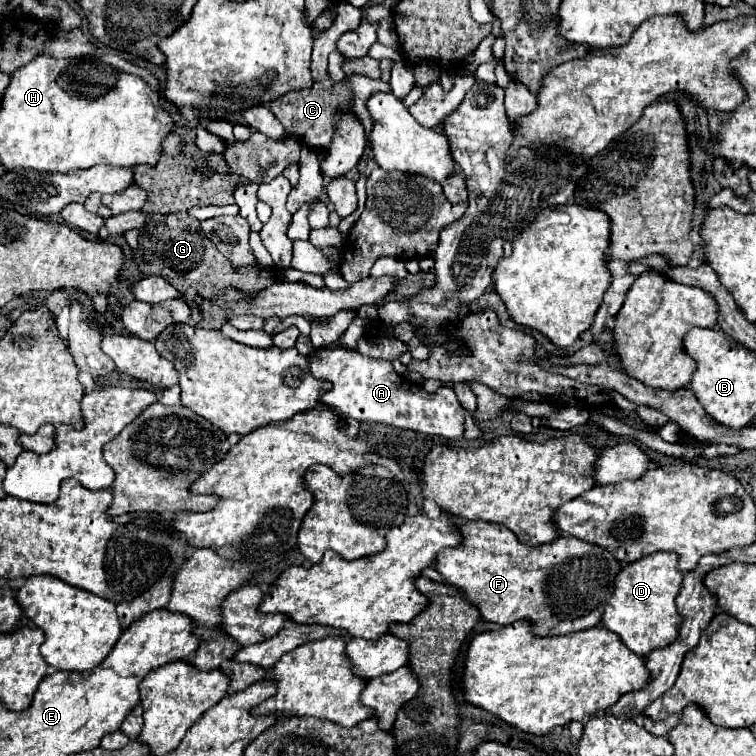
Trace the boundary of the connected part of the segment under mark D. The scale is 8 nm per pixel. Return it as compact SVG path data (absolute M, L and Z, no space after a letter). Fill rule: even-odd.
M652 553L626 567L614 579L614 593L604 607L600 625L616 633L622 643L636 655L648 655L652 649L670 645L678 637L678 623L682 617L676 611L676 595L684 573L678 571L678 555Z

